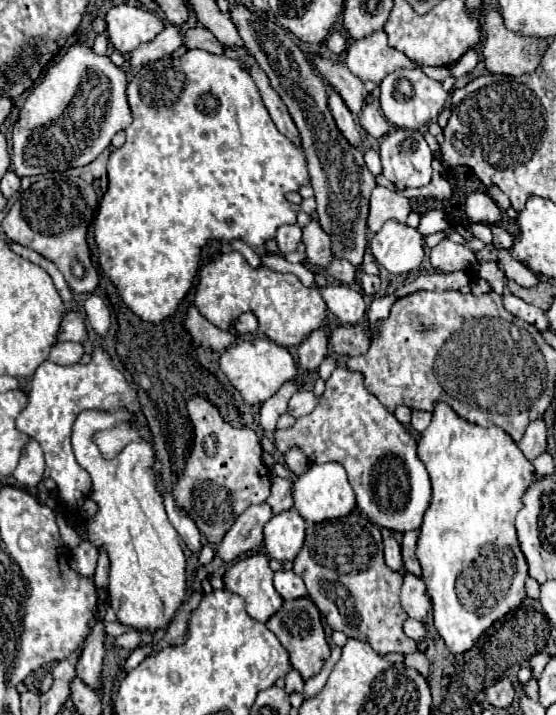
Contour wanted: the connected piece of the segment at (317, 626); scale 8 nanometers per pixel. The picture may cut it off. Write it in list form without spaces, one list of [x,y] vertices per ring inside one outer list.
[[[309,597],[295,599],[295,601],[285,601],[283,607],[267,621],[267,629],[275,633],[275,637],[279,639],[279,643],[285,649],[289,649],[287,651],[289,653],[289,663],[295,671],[299,671],[299,675],[305,681],[315,677],[323,669],[325,661],[331,655],[331,647],[325,639],[325,631],[323,631],[323,625],[321,625],[321,613]]]

